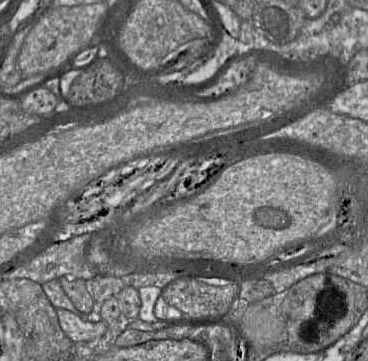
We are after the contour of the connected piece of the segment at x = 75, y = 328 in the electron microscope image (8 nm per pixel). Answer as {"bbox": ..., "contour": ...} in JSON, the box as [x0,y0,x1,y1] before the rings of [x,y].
{"bbox":[56,308,107,343],"contour":[[[57,308],[56,312],[61,329],[74,343],[89,342],[106,332],[107,323],[102,320],[99,322],[84,321],[69,310],[62,308]]]}

